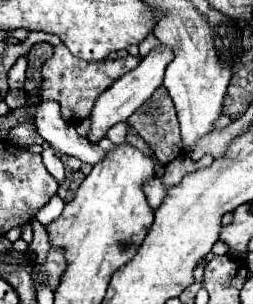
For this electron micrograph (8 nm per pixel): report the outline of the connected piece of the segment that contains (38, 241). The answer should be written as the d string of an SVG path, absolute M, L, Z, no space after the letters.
M31 219L30 224L33 229L33 239L32 243L30 243L30 251L32 251L32 255L34 255L34 261L36 261L38 267L40 267L42 261L44 261L44 257L46 257L46 253L48 253L48 249L50 249L48 233L46 233L46 229L44 229L36 219Z

